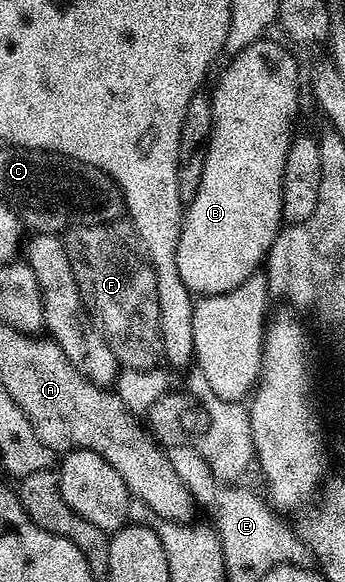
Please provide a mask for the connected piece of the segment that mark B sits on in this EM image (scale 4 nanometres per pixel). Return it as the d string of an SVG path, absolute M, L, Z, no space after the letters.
M265 37L256 43L246 45L246 49L231 56L227 61L228 68L220 75L216 83L216 91L211 92L212 97L212 136L208 139L208 149L204 152L204 168L202 169L202 185L198 185L198 193L194 193L194 201L186 204L183 220L180 224L178 237L178 273L189 291L197 296L210 296L226 293L236 289L248 277L258 271L265 262L268 251L272 248L276 235L282 229L282 173L286 169L286 153L290 149L294 138L292 126L296 123L296 110L300 107L300 71L296 68L296 59L287 51L287 46L279 47L272 37Z

